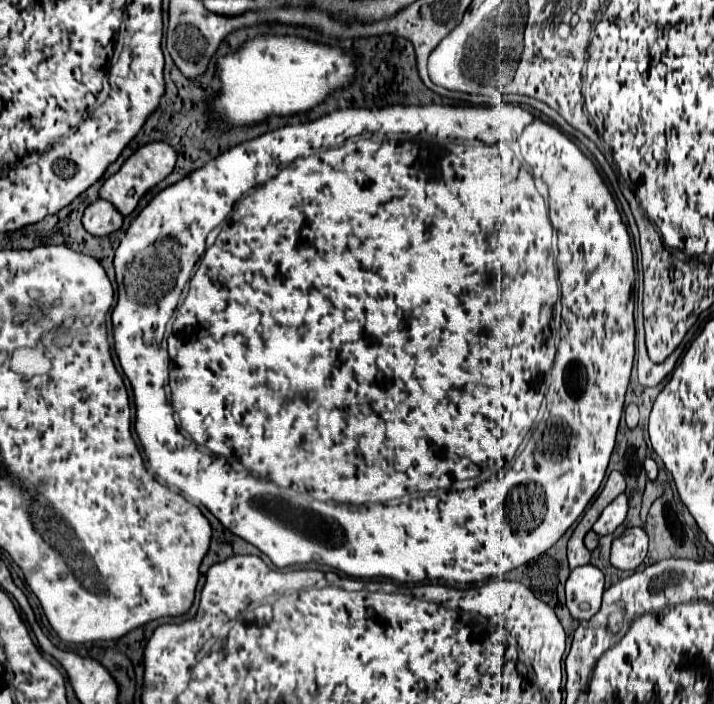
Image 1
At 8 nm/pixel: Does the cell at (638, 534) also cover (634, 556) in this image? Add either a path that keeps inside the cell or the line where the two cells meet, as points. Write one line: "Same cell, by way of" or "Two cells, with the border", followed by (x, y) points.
Same cell, by way of (635, 552)

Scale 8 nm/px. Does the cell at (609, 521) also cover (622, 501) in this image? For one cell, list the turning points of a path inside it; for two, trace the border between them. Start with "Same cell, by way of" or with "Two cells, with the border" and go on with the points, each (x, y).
Same cell, by way of (619, 513)

